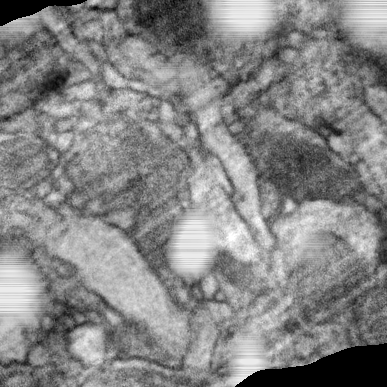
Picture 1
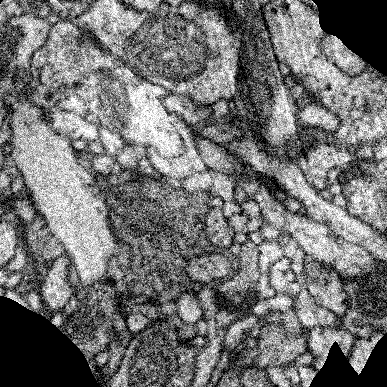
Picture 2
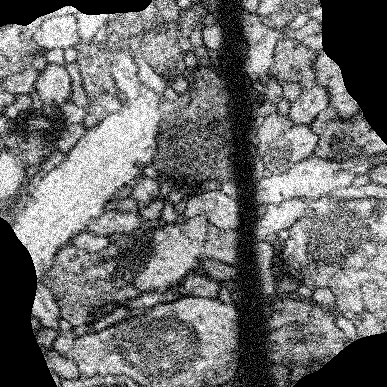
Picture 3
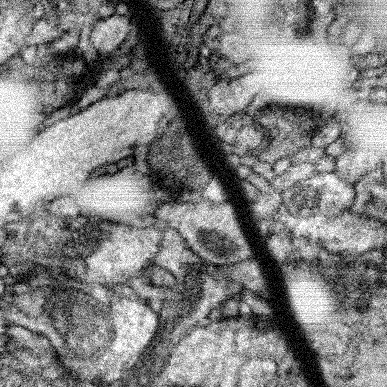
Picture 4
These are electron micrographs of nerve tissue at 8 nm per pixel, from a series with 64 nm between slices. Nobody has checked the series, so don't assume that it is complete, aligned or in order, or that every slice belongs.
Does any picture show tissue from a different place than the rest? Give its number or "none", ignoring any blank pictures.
none

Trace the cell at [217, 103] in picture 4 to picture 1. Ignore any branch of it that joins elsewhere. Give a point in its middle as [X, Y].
[62, 140]

